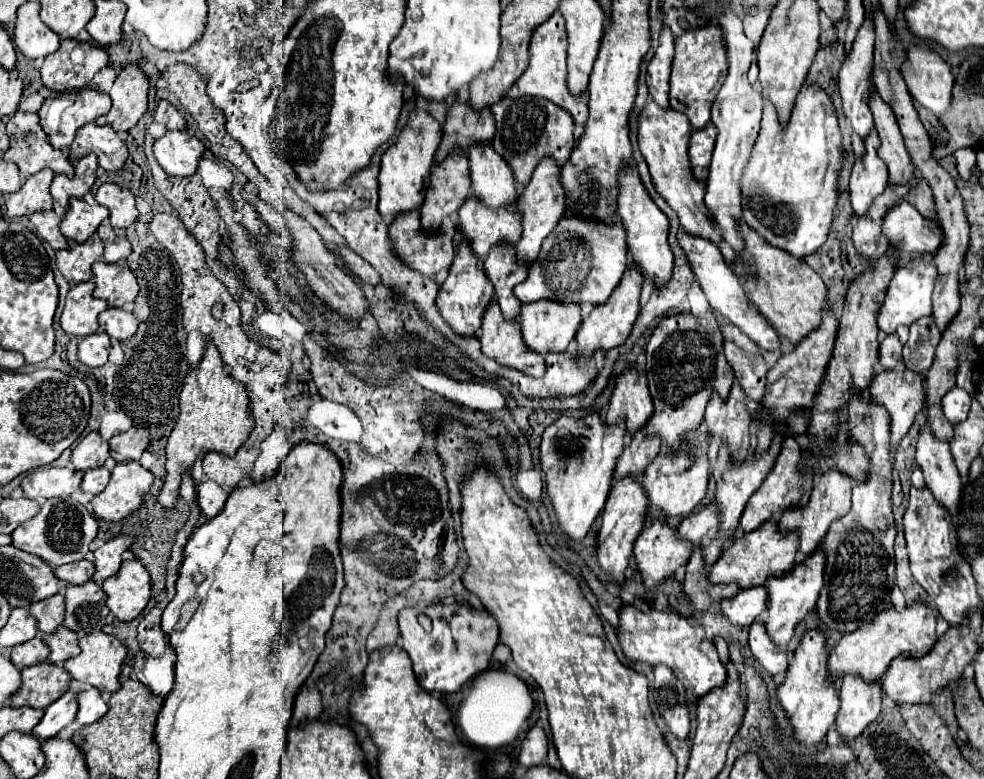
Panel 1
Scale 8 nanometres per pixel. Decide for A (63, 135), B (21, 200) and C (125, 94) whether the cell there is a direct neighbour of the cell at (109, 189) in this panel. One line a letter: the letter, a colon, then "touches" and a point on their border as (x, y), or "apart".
A: apart
B: apart
C: apart

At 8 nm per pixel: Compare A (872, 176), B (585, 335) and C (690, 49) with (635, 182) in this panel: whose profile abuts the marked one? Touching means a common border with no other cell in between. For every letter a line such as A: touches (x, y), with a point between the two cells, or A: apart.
A: apart
B: touches (638, 269)
C: apart

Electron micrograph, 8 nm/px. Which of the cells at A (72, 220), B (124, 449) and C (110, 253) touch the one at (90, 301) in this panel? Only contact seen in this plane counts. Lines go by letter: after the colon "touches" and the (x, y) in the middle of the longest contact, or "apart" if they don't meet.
A: apart
B: apart
C: apart

